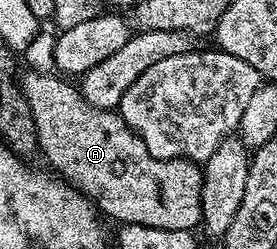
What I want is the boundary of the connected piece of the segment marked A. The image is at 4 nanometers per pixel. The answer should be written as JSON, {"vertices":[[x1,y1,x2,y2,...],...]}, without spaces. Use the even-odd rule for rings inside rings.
{"vertices":[[53,72,26,73,25,77,23,74,19,78,18,84,34,119,39,152,44,152,45,159,53,165,51,168,68,184,76,186,84,196,89,197,105,218,113,217,120,221,121,226,141,225,166,231,192,231,201,224,204,170,197,162,185,161,183,157,169,161,152,157,146,143,142,143,140,136,120,118,119,112,88,104,81,90,75,84,71,85,71,80]]}

